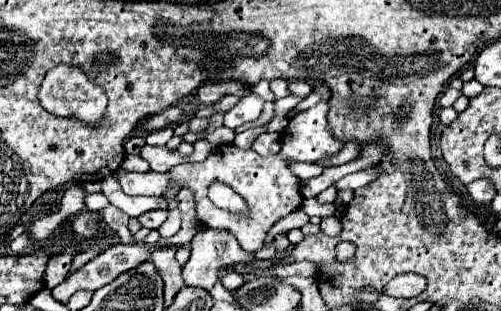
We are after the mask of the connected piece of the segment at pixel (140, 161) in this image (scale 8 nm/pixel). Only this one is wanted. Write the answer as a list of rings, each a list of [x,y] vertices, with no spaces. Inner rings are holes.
[[[127,155],[125,161],[121,163],[121,167],[127,171],[139,171],[139,173],[149,171],[149,163],[141,155]]]

